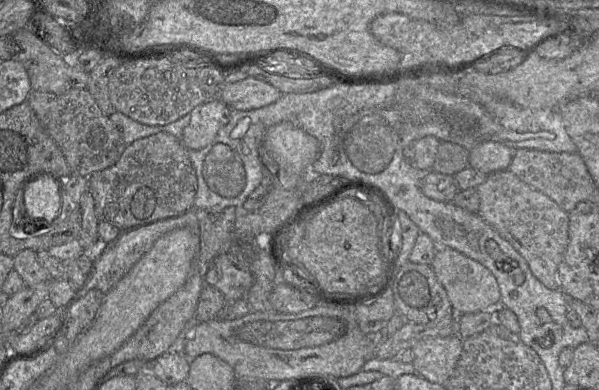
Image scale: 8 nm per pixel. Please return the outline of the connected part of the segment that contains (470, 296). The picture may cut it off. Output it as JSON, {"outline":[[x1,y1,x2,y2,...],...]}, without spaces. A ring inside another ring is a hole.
{"outline":[[437,247,430,265,456,314,491,310,500,306,500,290,494,275,479,262,449,247]]}

